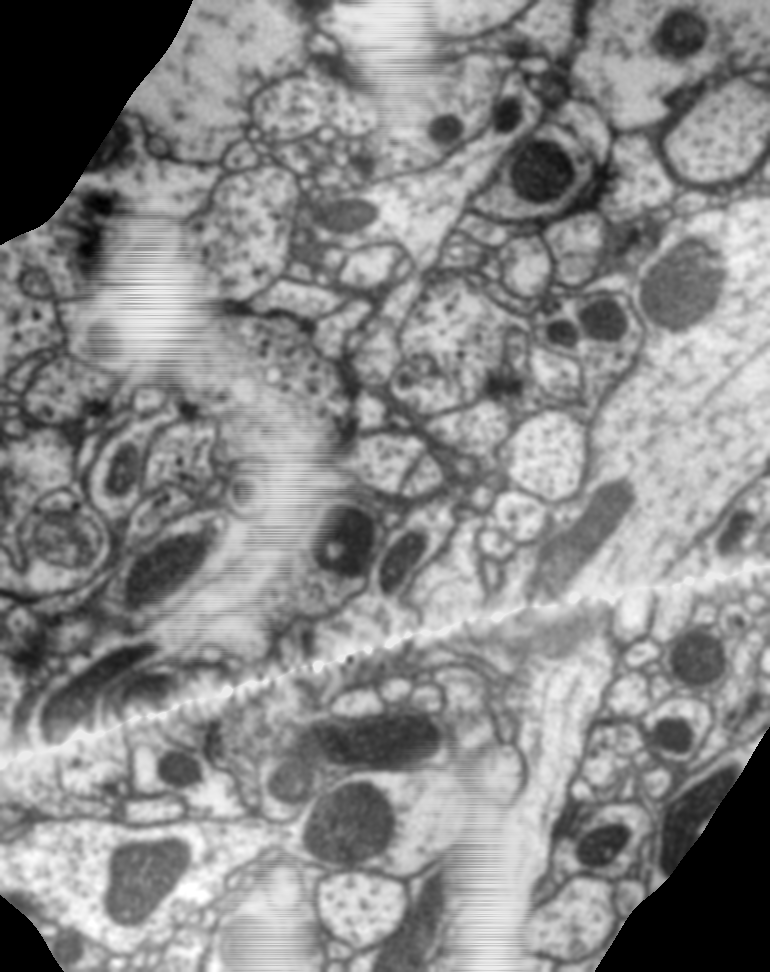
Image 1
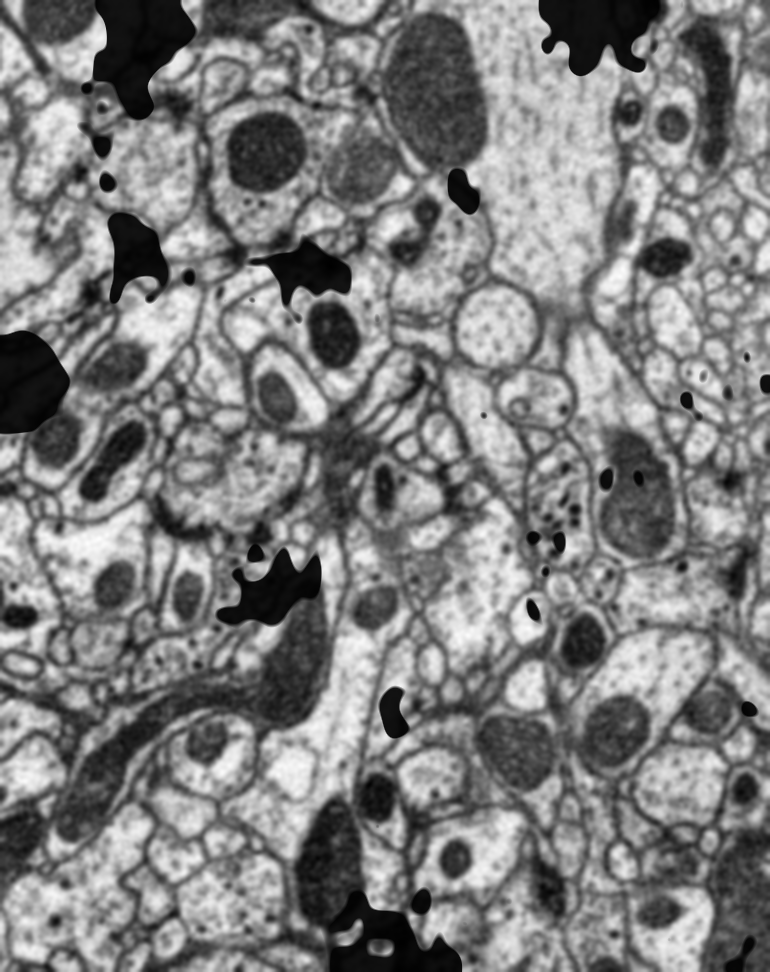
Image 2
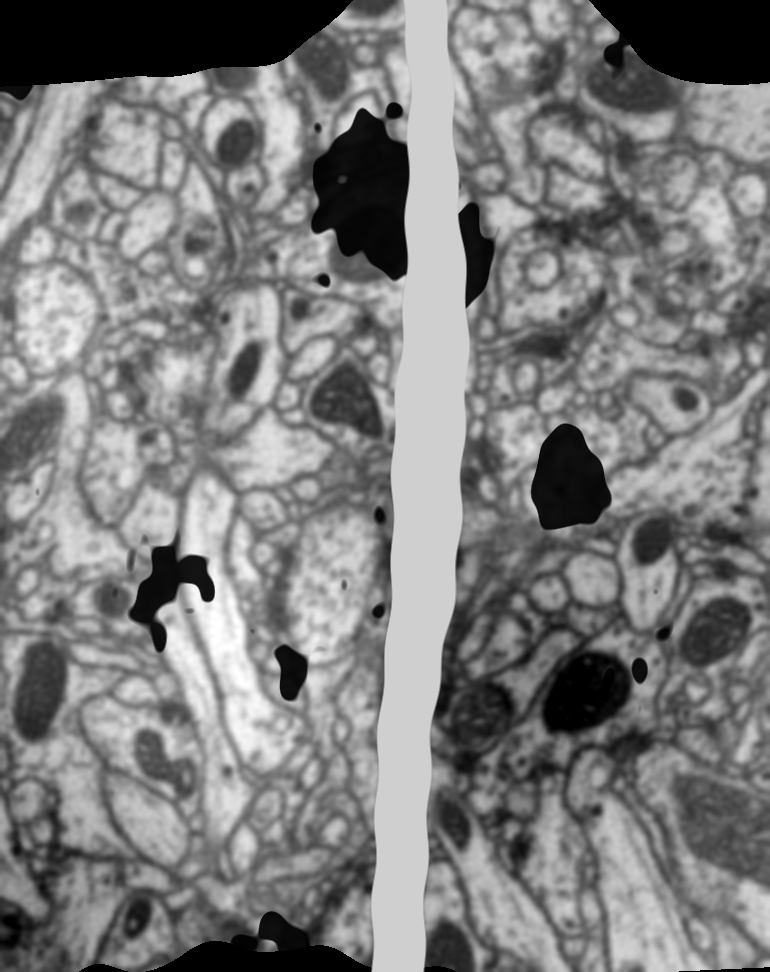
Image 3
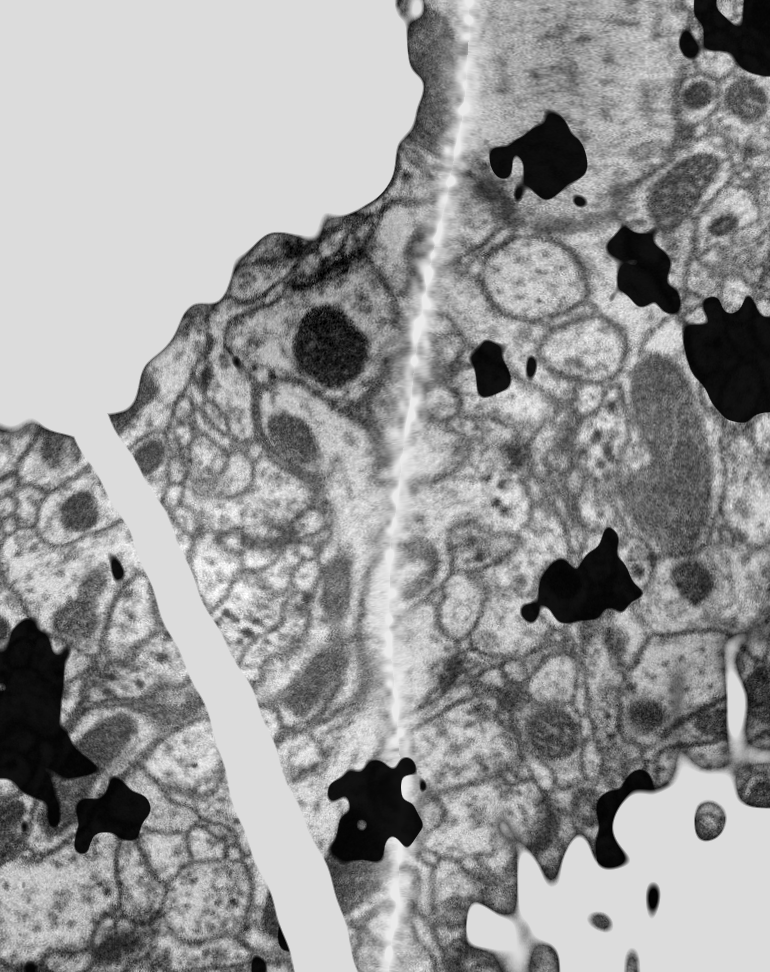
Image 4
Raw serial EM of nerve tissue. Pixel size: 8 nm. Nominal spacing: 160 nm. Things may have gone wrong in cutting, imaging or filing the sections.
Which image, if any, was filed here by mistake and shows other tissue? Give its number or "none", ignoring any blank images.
3

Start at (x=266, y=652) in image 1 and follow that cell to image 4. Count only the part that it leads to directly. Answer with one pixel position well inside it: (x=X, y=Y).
(x=419, y=662)

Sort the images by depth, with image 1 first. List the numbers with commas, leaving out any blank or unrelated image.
1, 2, 4

